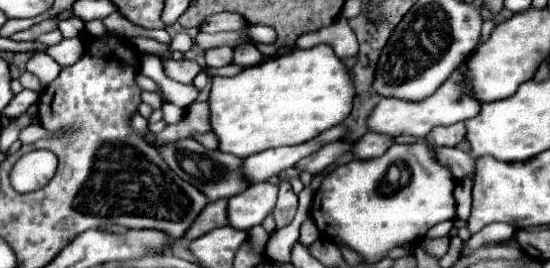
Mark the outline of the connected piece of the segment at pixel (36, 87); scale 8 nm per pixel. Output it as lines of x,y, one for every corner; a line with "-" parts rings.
27,71
27,73
23,73
19,81
21,81
21,85
23,85
25,89
31,89
31,91
35,91
35,93
41,93
41,91
45,89
45,87
43,87
43,83
39,81
39,77
37,77
37,75
33,75
33,73
29,73
29,71

